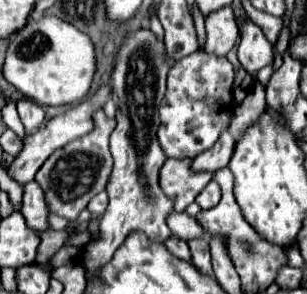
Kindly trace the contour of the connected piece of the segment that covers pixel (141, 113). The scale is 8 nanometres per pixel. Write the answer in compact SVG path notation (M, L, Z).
M137 29L125 35L115 55L111 73L111 97L117 105L117 127L111 133L109 143L115 161L107 183L109 207L101 217L101 237L85 249L85 265L89 273L95 273L113 257L115 249L125 241L129 231L145 231L149 239L159 243L171 235L165 219L173 211L173 201L165 199L161 187L157 185L161 163L165 163L165 153L157 143L157 107L165 95L167 71L165 43L157 39L151 29Z

